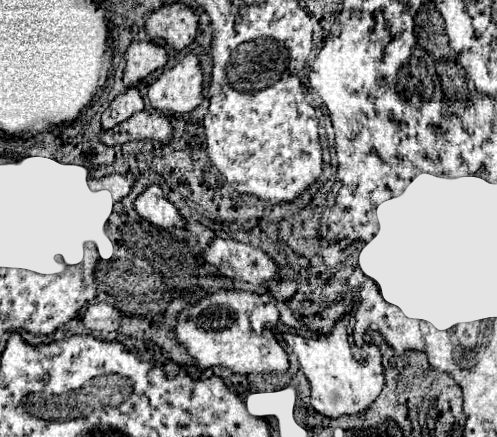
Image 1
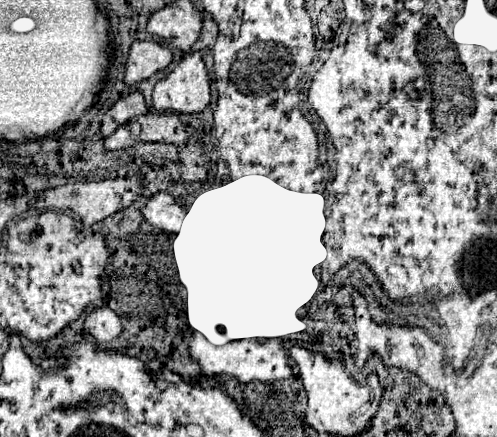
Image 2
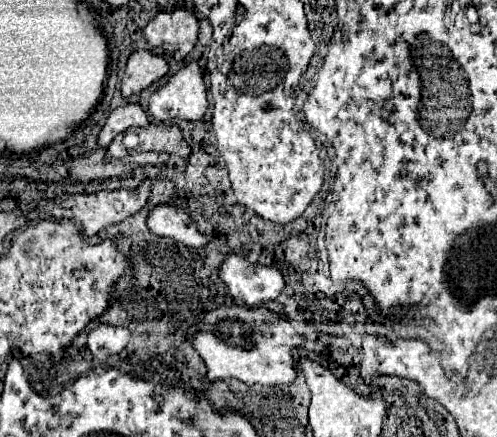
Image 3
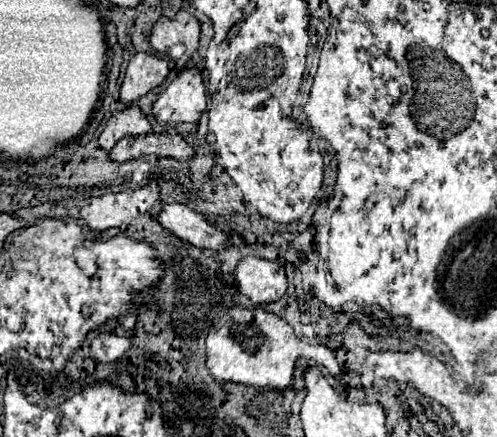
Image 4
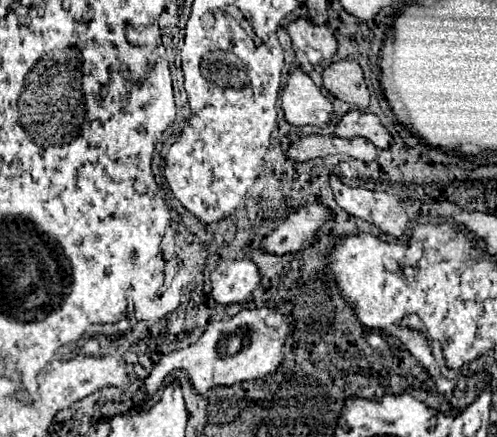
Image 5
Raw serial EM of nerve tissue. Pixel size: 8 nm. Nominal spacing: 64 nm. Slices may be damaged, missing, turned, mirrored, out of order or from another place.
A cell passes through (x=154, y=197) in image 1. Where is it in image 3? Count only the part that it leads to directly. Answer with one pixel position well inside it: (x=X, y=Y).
(x=169, y=221)

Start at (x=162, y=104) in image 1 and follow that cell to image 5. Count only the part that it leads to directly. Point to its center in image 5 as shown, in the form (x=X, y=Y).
(x=303, y=106)

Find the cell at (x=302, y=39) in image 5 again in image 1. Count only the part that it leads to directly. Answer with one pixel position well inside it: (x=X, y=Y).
(x=177, y=25)

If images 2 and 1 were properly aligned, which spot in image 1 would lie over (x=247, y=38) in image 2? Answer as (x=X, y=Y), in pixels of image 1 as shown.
(x=248, y=36)

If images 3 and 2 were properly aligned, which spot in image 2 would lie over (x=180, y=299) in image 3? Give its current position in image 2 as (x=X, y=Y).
(x=181, y=294)

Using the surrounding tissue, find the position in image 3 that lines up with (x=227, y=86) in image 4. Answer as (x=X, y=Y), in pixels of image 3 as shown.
(x=231, y=86)

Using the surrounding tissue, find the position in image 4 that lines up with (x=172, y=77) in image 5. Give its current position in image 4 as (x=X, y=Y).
(x=316, y=73)

